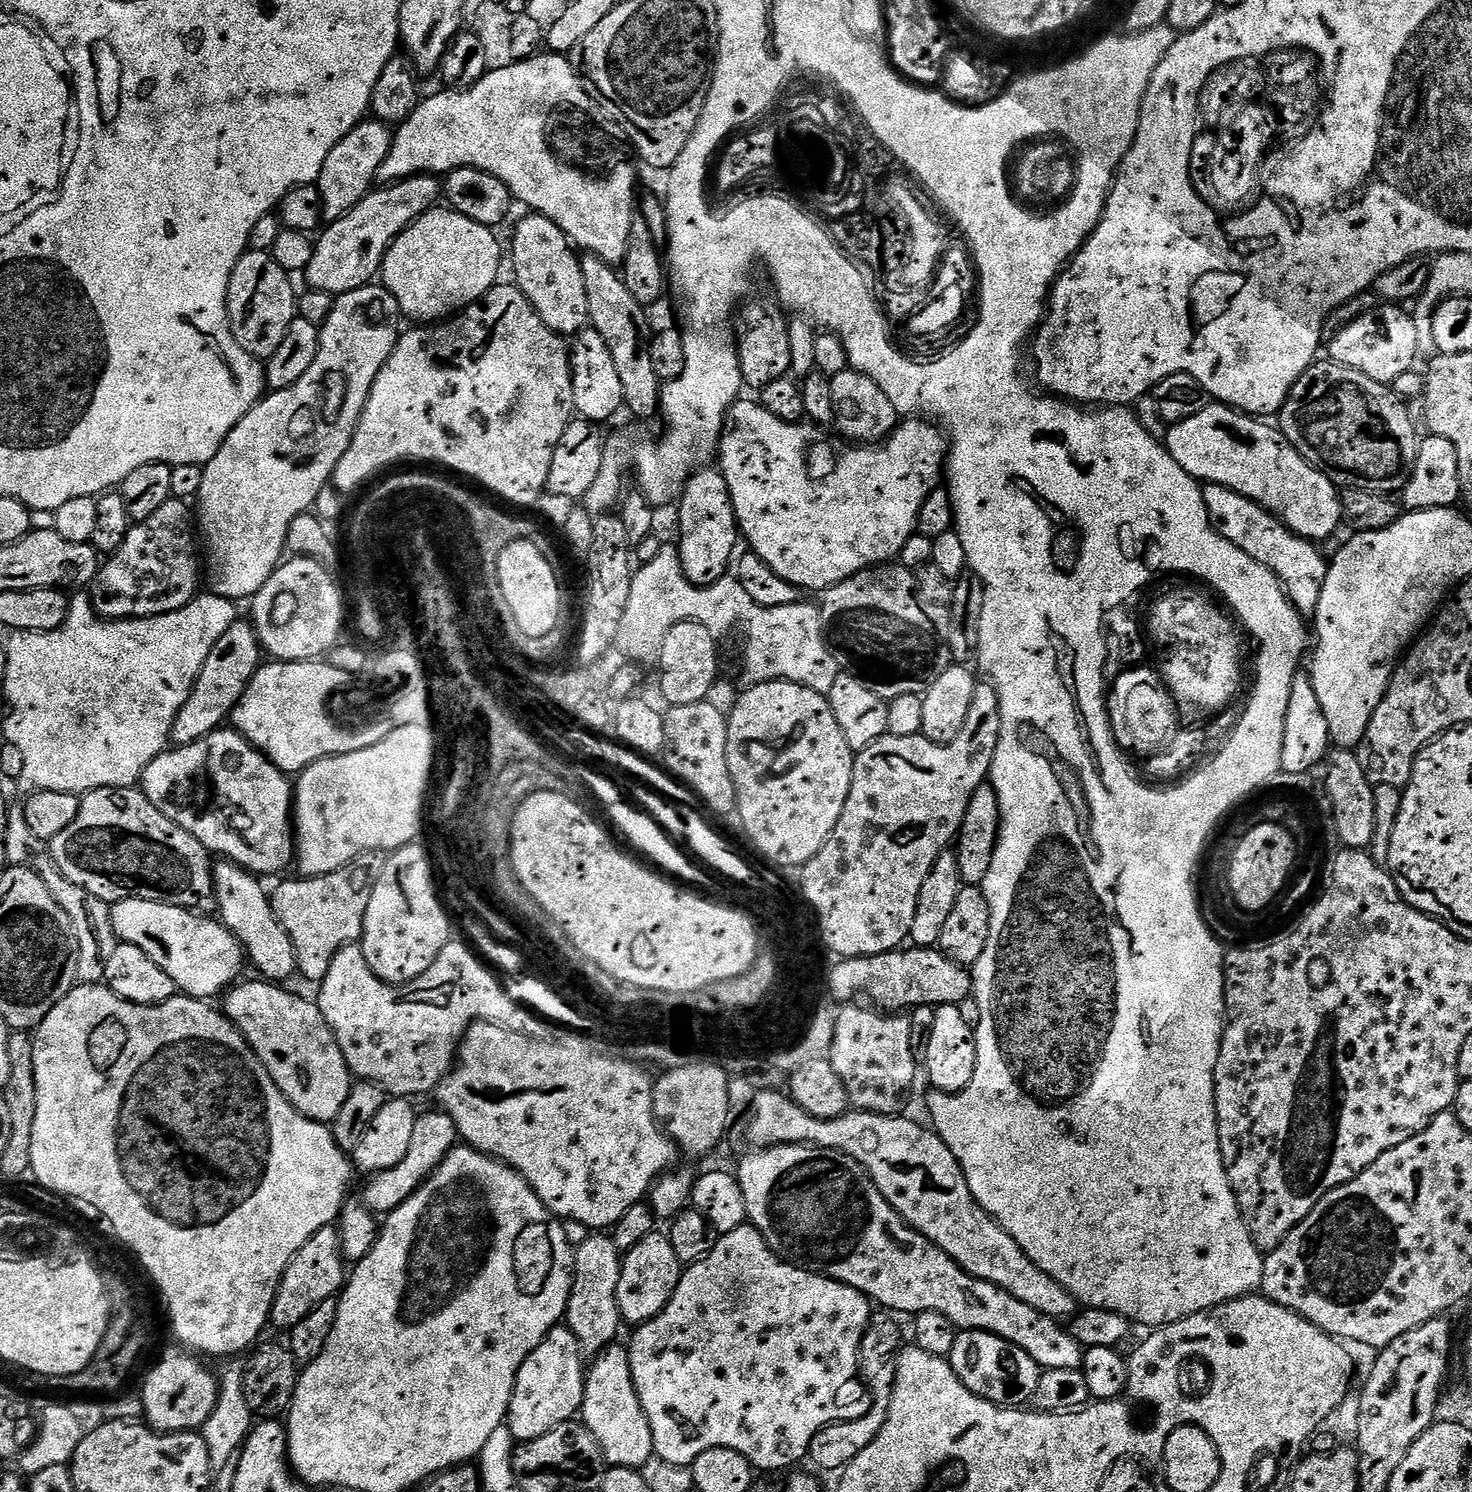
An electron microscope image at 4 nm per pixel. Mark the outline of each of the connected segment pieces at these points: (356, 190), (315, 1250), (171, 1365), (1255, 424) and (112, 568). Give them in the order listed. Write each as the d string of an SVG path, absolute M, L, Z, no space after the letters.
M365 118L350 130L350 134L346 134L346 138L342 138L342 142L338 142L338 146L334 146L334 150L330 150L318 181L325 221L331 222L354 210L354 206L373 191L378 166L382 166L386 154L390 154L393 135L393 129L381 120Z
M329 1226L318 1230L318 1234L314 1234L310 1242L306 1242L306 1246L302 1246L302 1250L298 1250L298 1254L292 1256L290 1266L286 1266L282 1274L272 1303L271 1327L291 1330L294 1326L298 1326L298 1322L302 1322L302 1318L306 1318L306 1314L310 1314L310 1310L314 1310L314 1306L339 1297L346 1283L344 1267L346 1261L339 1227Z
M168 1356L152 1368L144 1380L143 1419L157 1432L190 1432L203 1429L216 1408L217 1377L196 1360L175 1360Z
M1209 402L1206 410L1167 429L1166 447L1174 462L1178 462L1178 466L1182 466L1182 470L1186 470L1186 474L1193 476L1196 481L1226 486L1250 498L1266 511L1273 512L1289 530L1301 536L1303 540L1321 542L1320 540L1330 539L1335 534L1336 527L1341 527L1342 524L1337 484L1325 472L1317 470L1302 454L1298 454L1298 450L1285 438L1279 427L1272 425L1271 428L1268 424L1271 423L1238 412L1227 404Z
M168 499L150 518L133 523L126 542L101 563L100 573L90 585L90 599L103 620L170 614L185 608L198 595L202 588L202 552L194 531L194 512L188 508L183 500Z

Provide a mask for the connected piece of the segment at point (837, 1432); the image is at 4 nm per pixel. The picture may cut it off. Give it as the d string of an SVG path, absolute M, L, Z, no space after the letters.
M873 1311L872 1319L860 1343L858 1373L859 1379L863 1380L864 1385L868 1387L868 1393L872 1395L872 1405L870 1410L866 1410L866 1414L862 1414L862 1418L845 1420L839 1424L828 1424L818 1434L814 1434L814 1442L810 1442L808 1451L808 1460L814 1467L821 1468L824 1472L839 1473L850 1462L854 1462L854 1458L858 1458L858 1454L862 1454L862 1450L866 1450L866 1446L874 1442L878 1430L882 1430L892 1401L896 1357L899 1356L902 1347L900 1328L896 1325L896 1320L897 1317L887 1311Z

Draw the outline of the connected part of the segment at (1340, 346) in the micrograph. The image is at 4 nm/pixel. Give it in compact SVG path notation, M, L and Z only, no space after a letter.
M1379 306L1370 310L1370 314L1362 314L1354 322L1335 333L1332 341L1326 344L1327 355L1335 363L1350 366L1370 378L1374 382L1382 382L1391 386L1398 374L1412 372L1416 356L1420 352L1418 342L1418 326L1411 311L1400 306Z

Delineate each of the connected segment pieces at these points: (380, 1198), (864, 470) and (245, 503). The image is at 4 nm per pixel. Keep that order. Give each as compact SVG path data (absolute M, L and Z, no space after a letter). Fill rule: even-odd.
M443 1110L435 1111L421 1111L417 1115L414 1122L414 1138L410 1138L410 1150L406 1153L406 1158L402 1158L402 1162L398 1162L398 1166L385 1172L375 1173L369 1179L372 1181L369 1182L363 1199L373 1213L387 1214L402 1202L406 1202L406 1198L410 1198L410 1194L416 1191L432 1175L435 1168L448 1157L448 1153L457 1147L458 1133L454 1118L450 1118L448 1113Z
M737 402L724 417L724 433L720 436L718 445L718 467L724 473L726 486L730 486L730 498L736 515L736 527L740 529L743 543L766 564L774 574L784 579L786 583L793 584L809 593L823 593L825 588L833 588L838 582L850 578L867 568L883 566L895 561L899 557L902 546L906 546L908 539L916 532L918 510L922 502L941 483L946 472L946 457L948 455L949 441L945 433L935 423L925 422L920 418L908 418L897 423L895 430L886 442L875 446L844 446L848 448L832 448L830 441L824 437L825 429L811 422L791 424L782 422L782 418L774 418L770 410L766 410L758 402L744 404Z
M373 282L362 286L358 290L339 293L333 299L332 309L326 318L326 322L319 325L320 345L318 346L318 358L314 358L310 370L306 370L306 374L302 374L302 378L298 378L298 382L294 382L294 386L286 386L286 390L278 390L277 392L269 391L267 395L261 398L244 415L242 422L238 422L238 426L234 426L234 430L225 438L224 445L220 447L218 454L214 454L212 461L203 465L202 490L198 497L198 505L200 504L200 512L198 508L198 532L202 537L203 547L206 549L206 584L213 594L233 602L241 602L240 600L248 602L258 594L258 590L262 590L262 586L266 586L268 579L276 573L286 552L287 531L290 530L292 520L307 513L313 507L318 498L318 492L330 484L332 472L338 466L342 454L346 454L346 450L350 446L362 410L368 401L374 378L378 378L382 366L388 361L393 350L396 349L396 341L402 335L400 320L402 321L402 313L399 302L388 292L388 289L379 283Z

